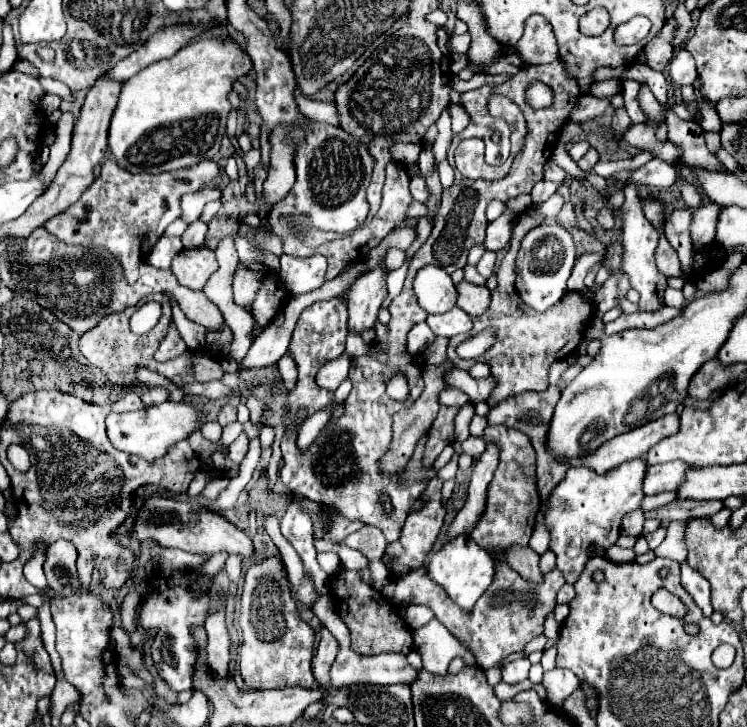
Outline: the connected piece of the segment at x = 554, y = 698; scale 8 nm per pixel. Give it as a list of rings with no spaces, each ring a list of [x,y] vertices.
[[[554,668],[554,670],[550,670],[550,672],[544,674],[542,686],[546,688],[548,702],[556,702],[556,706],[562,706],[562,702],[564,702],[566,696],[570,696],[572,692],[576,692],[576,690],[582,688],[582,682],[570,670]]]

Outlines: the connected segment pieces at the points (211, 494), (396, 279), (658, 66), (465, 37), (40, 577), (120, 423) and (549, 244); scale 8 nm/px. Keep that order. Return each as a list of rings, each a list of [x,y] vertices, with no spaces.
[[[218,478],[218,480],[212,480],[206,484],[206,488],[202,490],[202,496],[206,500],[216,500],[218,494],[228,486],[228,478]]]
[[[412,257],[406,260],[401,268],[389,273],[387,278],[388,297],[382,303],[382,307],[388,308],[390,302],[401,293],[411,259]]]
[[[670,18],[662,26],[662,30],[644,46],[646,60],[652,70],[664,70],[666,64],[670,62],[670,58],[674,54],[674,46],[672,46],[672,40],[668,40],[668,36],[674,36],[676,30],[678,30],[676,18]]]
[[[462,34],[462,36],[454,36],[450,38],[450,52],[466,52],[470,46],[470,34]]]
[[[38,550],[38,552],[34,554],[34,558],[30,558],[30,560],[26,562],[26,566],[24,566],[24,576],[26,576],[26,580],[28,580],[32,586],[44,590],[48,584],[46,584],[44,572],[42,572],[42,562],[44,562],[44,552]]]
[[[188,398],[180,402],[162,402],[160,406],[150,406],[140,412],[128,412],[128,414],[110,414],[106,418],[106,428],[108,428],[108,438],[112,444],[126,452],[144,458],[146,462],[154,462],[162,458],[174,444],[180,440],[186,440],[192,432],[200,430],[202,424],[206,422],[206,414],[202,412],[200,406],[194,406]]]
[[[542,224],[532,228],[520,246],[516,258],[516,290],[522,302],[538,312],[554,306],[568,290],[566,280],[570,278],[570,270],[576,262],[576,246],[572,242],[570,232],[566,232],[560,224]]]

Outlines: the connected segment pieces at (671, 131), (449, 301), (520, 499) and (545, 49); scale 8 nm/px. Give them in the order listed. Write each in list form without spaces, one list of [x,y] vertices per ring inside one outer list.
[[[666,110],[664,122],[668,126],[668,140],[680,150],[676,166],[678,170],[686,166],[704,166],[708,170],[720,170],[722,164],[712,152],[706,150],[704,130],[698,124],[684,124],[674,112]]]
[[[424,266],[416,274],[414,292],[428,314],[444,314],[456,306],[456,286],[438,266]]]
[[[486,426],[486,442],[496,442],[500,448],[500,464],[488,486],[488,498],[480,522],[472,528],[470,536],[484,550],[500,552],[510,548],[514,542],[528,542],[540,510],[540,496],[536,492],[536,454],[526,434],[508,426]]]
[[[532,14],[532,18],[528,18],[516,50],[526,64],[548,64],[560,56],[552,26],[542,14]]]

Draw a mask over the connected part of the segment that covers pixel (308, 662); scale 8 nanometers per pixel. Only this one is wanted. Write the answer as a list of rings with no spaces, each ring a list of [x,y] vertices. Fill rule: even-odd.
[[[276,558],[252,566],[246,572],[242,602],[240,602],[240,628],[242,646],[240,673],[244,684],[252,690],[302,686],[312,688],[312,656],[314,656],[314,630],[300,618],[296,602],[290,596],[288,580],[284,580],[282,566]]]

